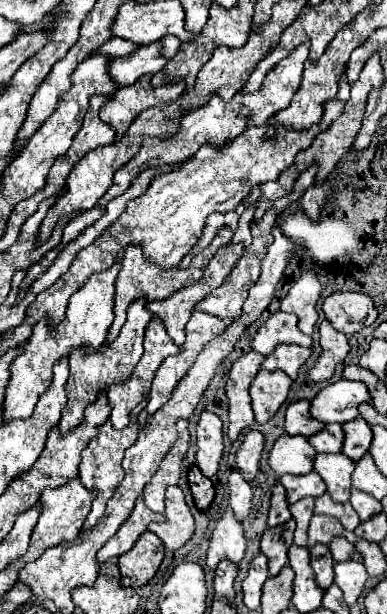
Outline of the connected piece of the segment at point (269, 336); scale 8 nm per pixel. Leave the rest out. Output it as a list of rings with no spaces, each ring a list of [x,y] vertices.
[[[278,310],[272,314],[256,332],[252,340],[252,350],[260,354],[270,354],[278,344],[298,344],[298,346],[312,346],[312,338],[298,330],[298,318],[294,314],[286,314]]]

